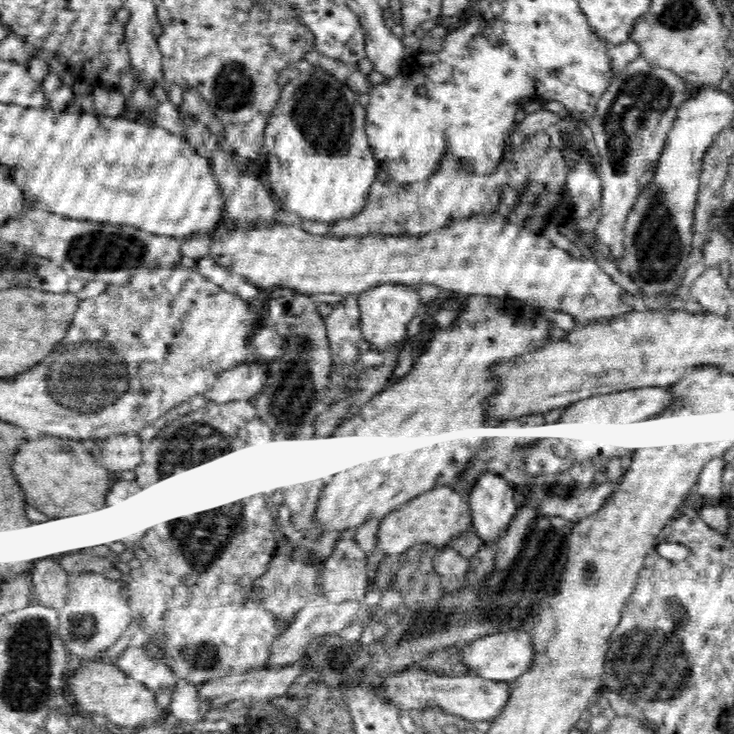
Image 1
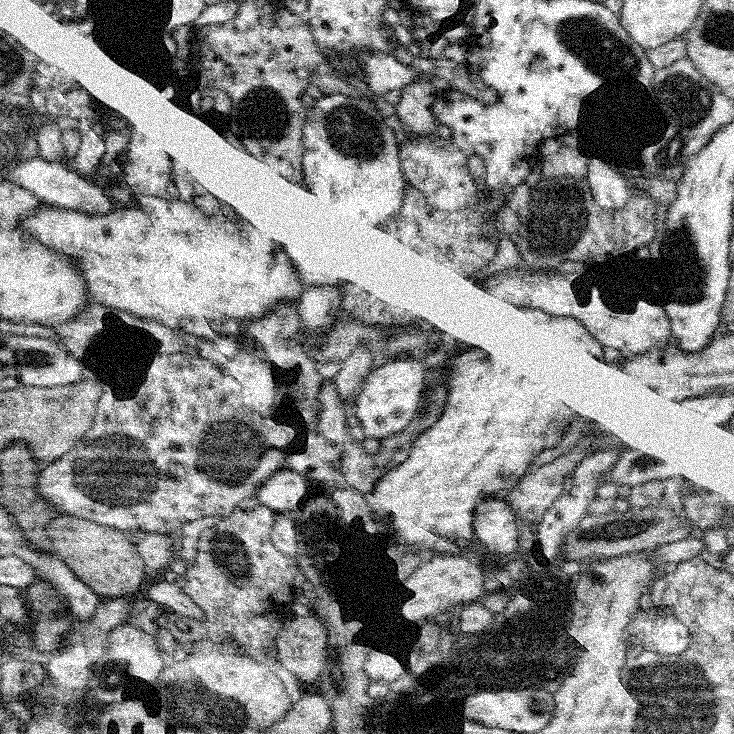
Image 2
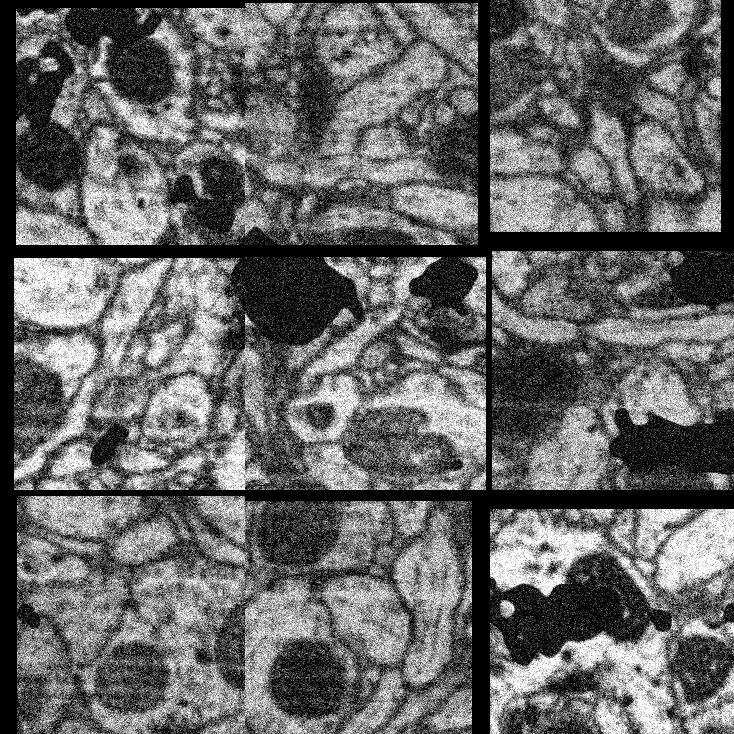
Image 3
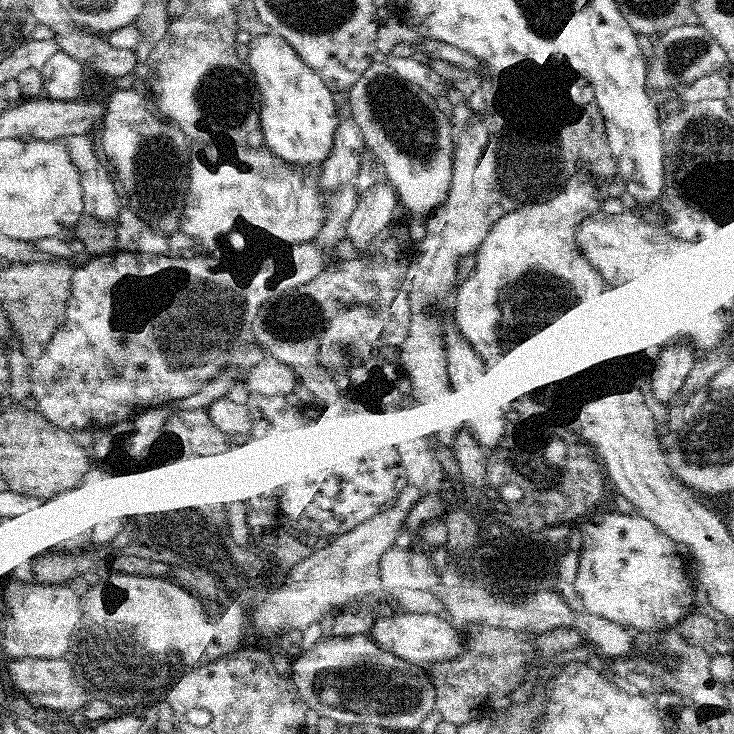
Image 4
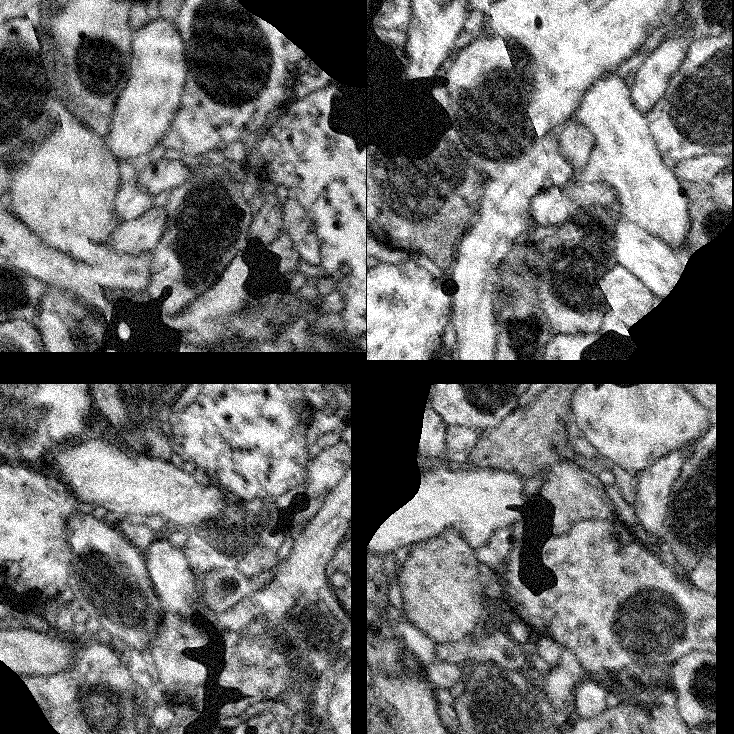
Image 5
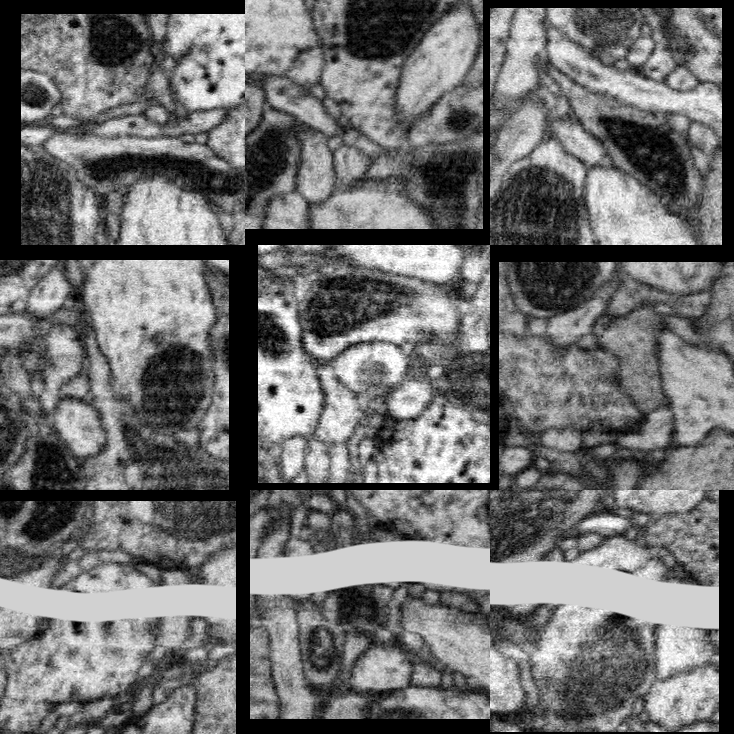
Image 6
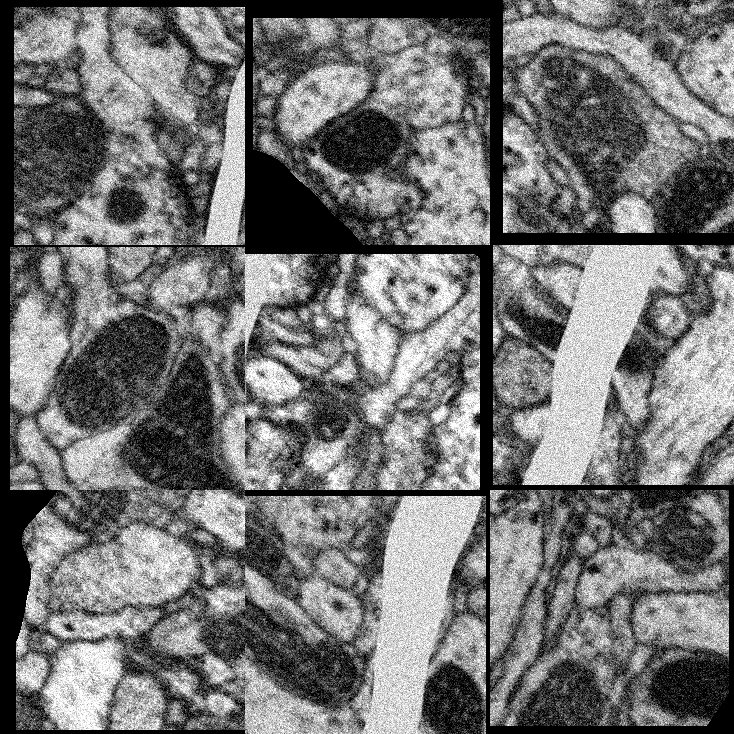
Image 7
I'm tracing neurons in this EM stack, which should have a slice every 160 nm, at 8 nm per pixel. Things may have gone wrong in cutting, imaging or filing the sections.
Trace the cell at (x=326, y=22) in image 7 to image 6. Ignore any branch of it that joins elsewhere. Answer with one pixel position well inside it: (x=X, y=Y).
(x=575, y=140)

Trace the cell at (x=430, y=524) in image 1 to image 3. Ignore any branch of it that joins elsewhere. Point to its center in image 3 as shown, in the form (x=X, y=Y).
(x=379, y=100)

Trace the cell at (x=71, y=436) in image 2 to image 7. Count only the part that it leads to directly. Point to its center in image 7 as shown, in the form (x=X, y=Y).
(x=138, y=715)

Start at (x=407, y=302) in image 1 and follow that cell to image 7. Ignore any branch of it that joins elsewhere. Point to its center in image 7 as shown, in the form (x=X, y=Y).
(x=341, y=612)

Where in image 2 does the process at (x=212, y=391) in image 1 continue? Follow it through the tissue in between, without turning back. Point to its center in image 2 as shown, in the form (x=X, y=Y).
(x=287, y=491)

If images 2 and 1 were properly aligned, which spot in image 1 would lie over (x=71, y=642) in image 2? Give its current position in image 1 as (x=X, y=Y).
(x=27, y=590)

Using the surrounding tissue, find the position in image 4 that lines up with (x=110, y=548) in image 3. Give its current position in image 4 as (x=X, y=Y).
(x=42, y=248)

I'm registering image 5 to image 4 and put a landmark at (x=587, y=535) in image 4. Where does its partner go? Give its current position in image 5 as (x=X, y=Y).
(x=396, y=267)

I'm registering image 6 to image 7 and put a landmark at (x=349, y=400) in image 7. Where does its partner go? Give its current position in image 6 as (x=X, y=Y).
(x=327, y=694)

